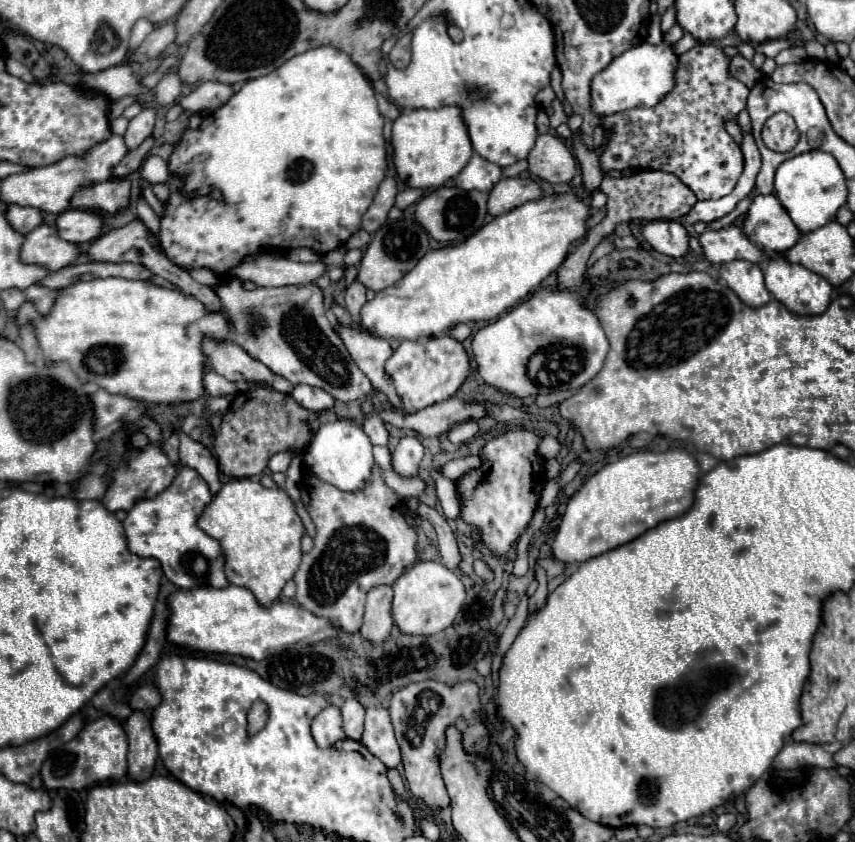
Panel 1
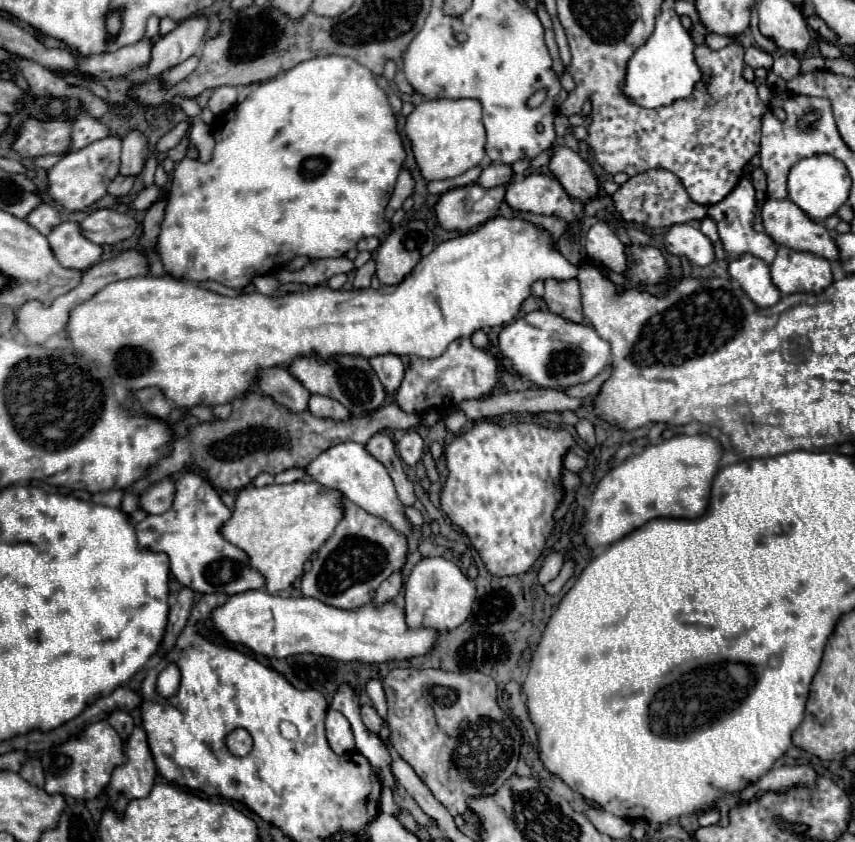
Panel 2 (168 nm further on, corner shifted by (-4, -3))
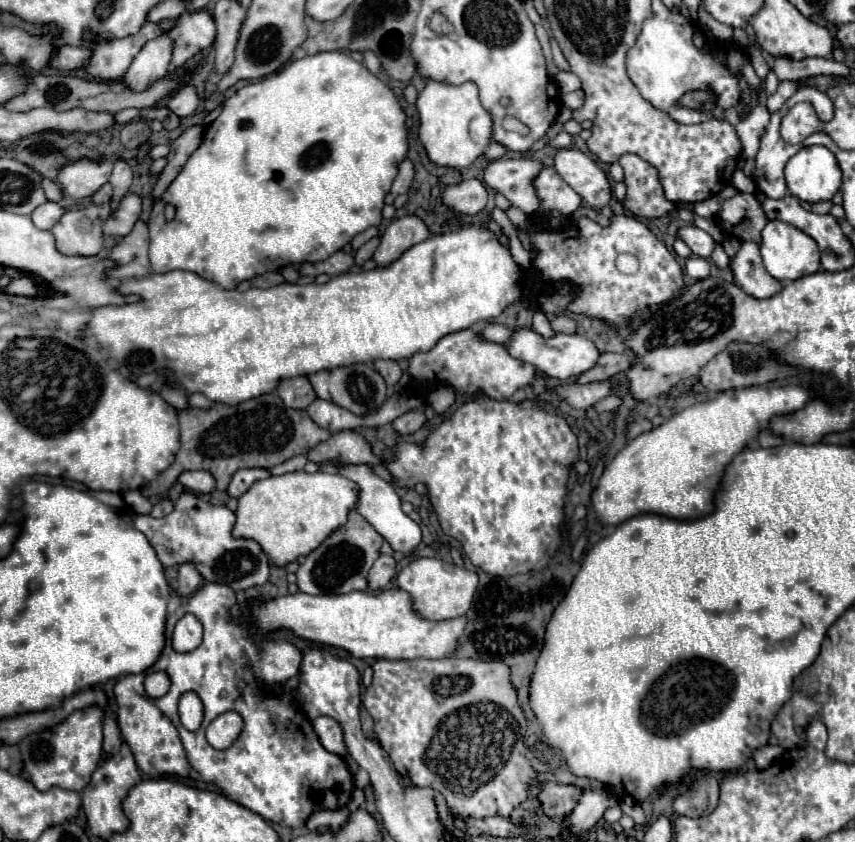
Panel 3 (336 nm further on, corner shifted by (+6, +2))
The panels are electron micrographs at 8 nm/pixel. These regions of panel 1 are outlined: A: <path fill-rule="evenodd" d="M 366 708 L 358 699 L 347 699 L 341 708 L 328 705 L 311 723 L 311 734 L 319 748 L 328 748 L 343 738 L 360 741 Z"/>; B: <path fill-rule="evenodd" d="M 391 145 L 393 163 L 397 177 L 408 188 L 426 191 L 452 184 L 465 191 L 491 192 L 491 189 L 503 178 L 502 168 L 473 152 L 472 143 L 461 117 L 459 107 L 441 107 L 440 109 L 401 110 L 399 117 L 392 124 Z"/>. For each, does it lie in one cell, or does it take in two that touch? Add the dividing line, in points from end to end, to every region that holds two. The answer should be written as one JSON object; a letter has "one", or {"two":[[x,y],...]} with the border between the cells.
{"A":{"two":[[340,708],[341,726],[346,737]]},"B":{"two":[[474,152],[464,167],[453,178],[452,182]]}}

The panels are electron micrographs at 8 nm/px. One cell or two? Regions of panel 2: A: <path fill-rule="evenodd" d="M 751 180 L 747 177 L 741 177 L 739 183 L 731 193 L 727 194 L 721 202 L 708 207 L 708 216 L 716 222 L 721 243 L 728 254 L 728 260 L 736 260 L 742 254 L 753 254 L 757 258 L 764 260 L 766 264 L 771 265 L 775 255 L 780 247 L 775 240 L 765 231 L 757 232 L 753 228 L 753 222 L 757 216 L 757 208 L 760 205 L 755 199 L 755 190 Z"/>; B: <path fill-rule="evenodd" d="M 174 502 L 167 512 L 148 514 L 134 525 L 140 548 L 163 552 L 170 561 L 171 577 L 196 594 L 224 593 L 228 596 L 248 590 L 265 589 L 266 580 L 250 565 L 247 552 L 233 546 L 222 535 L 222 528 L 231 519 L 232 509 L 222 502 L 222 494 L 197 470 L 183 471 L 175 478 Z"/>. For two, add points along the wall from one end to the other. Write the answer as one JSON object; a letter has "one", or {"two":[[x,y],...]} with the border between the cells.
{"A":"one","B":"one"}

